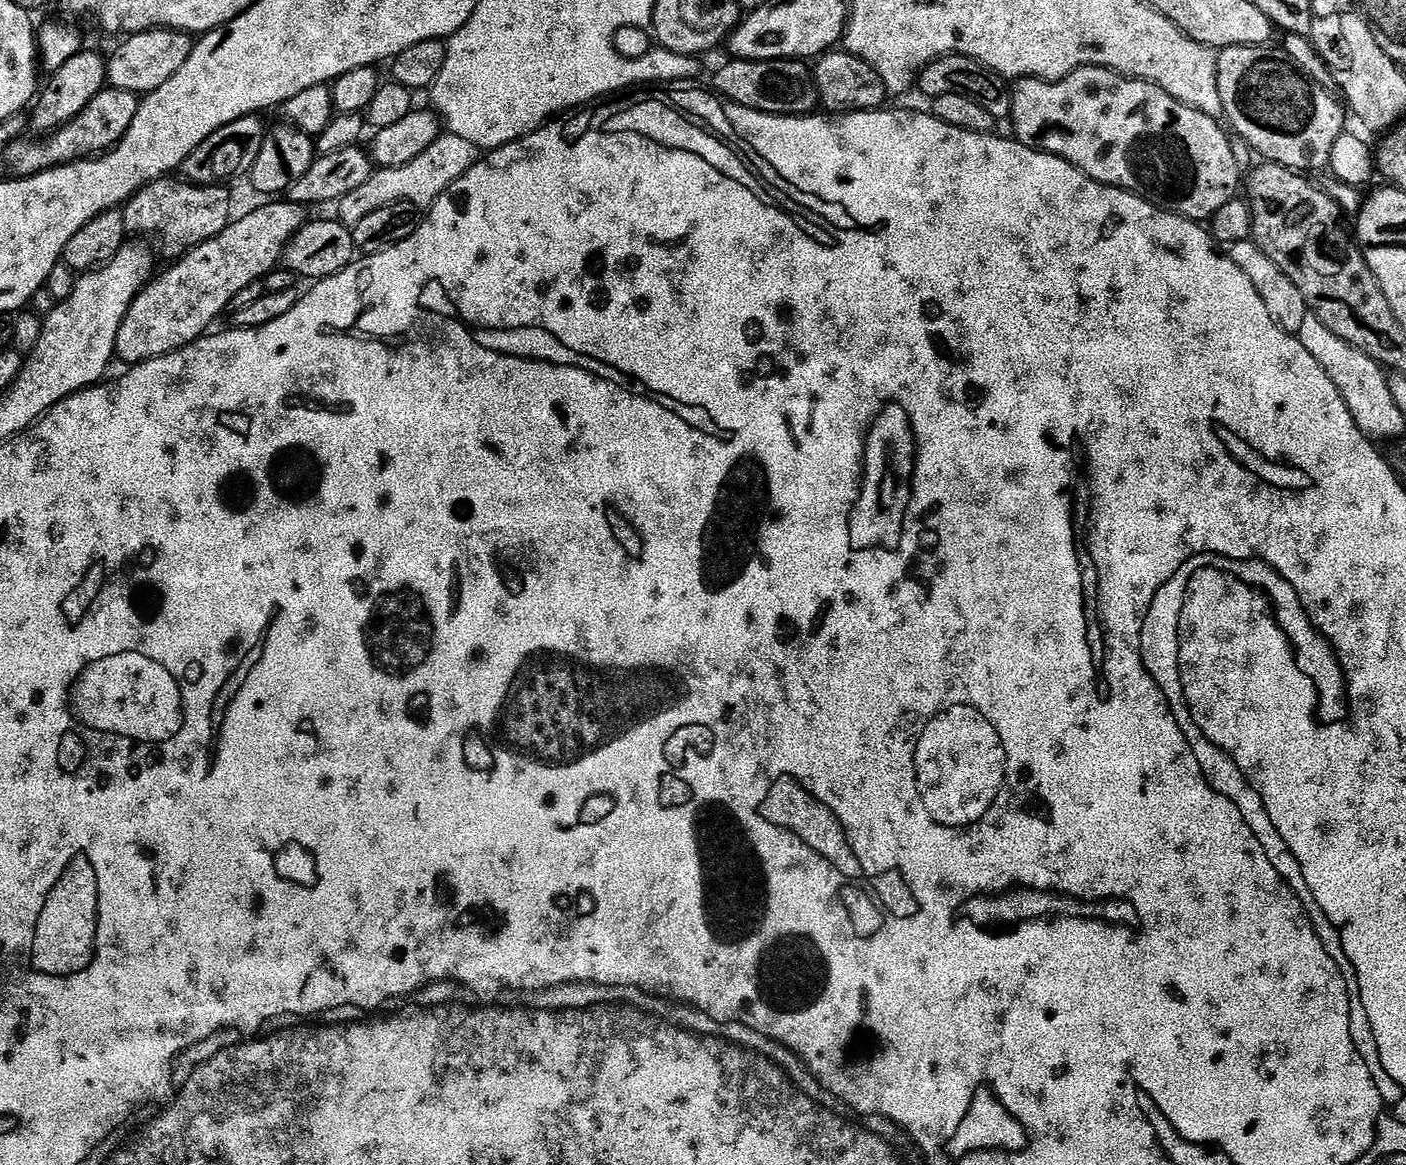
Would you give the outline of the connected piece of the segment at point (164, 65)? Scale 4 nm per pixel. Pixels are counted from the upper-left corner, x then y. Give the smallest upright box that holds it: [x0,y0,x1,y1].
[107,32,194,94]

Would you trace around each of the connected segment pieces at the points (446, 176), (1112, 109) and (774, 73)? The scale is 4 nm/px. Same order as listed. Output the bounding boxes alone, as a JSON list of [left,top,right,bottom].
[[338,134,481,226],[1010,68,1240,222],[715,58,821,116]]

